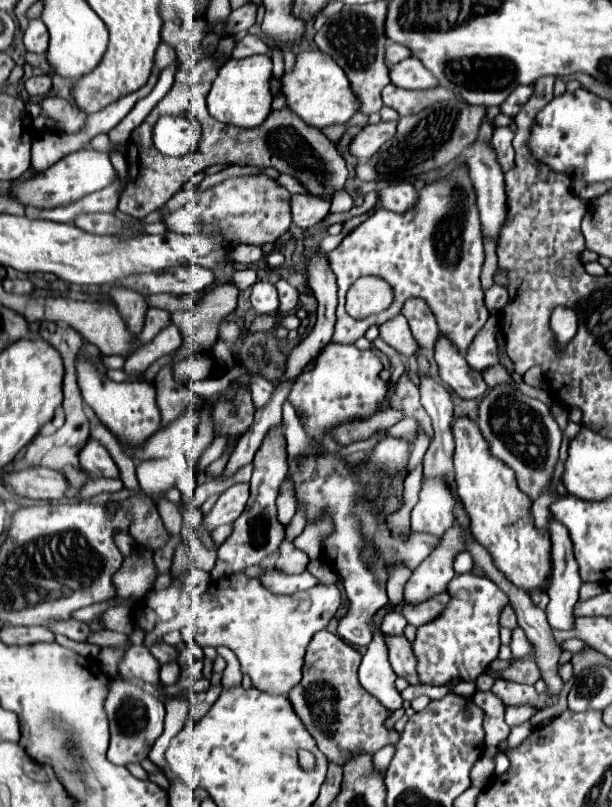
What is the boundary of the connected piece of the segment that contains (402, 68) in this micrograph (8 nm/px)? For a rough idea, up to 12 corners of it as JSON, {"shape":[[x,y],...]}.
{"shape":[[416,57],[392,65],[400,89],[430,89],[436,77]]}

